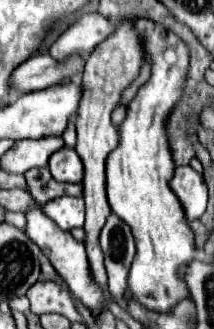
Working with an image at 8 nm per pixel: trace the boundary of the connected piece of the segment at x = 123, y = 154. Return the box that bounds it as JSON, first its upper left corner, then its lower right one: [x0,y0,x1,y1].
[107,18,195,312]

